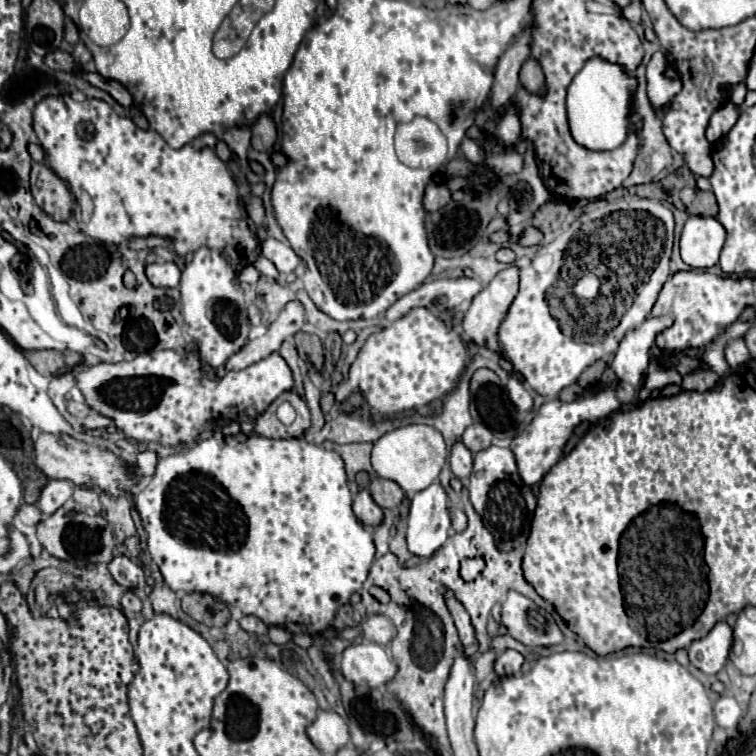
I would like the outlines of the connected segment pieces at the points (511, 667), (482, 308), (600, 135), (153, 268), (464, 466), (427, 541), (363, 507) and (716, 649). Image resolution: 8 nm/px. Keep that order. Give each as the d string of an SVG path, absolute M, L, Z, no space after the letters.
M505 650L503 654L497 656L493 672L495 672L495 676L499 676L499 678L513 676L513 674L517 674L517 672L521 670L523 660L525 660L525 658L523 658L517 650Z
M507 268L503 272L499 272L491 284L487 288L483 288L471 302L471 308L465 312L465 318L463 318L463 332L465 336L475 342L479 348L487 348L489 352L493 354L501 354L501 348L499 348L499 340L497 340L497 332L499 332L499 326L503 322L503 318L507 316L509 312L509 306L511 302L515 300L517 296L517 288L519 288L519 276L517 276L517 268Z
M599 56L587 60L567 88L567 118L573 140L595 152L619 148L633 126L633 102L637 86L637 78L623 66Z
M153 262L145 266L145 274L155 286L167 286L167 288L177 288L181 280L181 270L175 264L169 262Z
M455 442L451 446L451 454L449 454L449 468L453 472L453 476L467 480L471 476L471 468L473 468L473 456L471 452L463 446L463 442Z
M439 484L417 492L407 518L407 546L419 558L431 558L449 538L451 518L447 494Z
M361 490L355 496L353 502L353 512L357 516L357 520L365 526L365 528L375 528L383 522L383 510L373 502L373 498L369 496L367 490Z
M727 622L715 624L707 636L695 640L689 646L689 662L709 676L717 674L729 658L731 640L733 640L733 632L729 624Z

